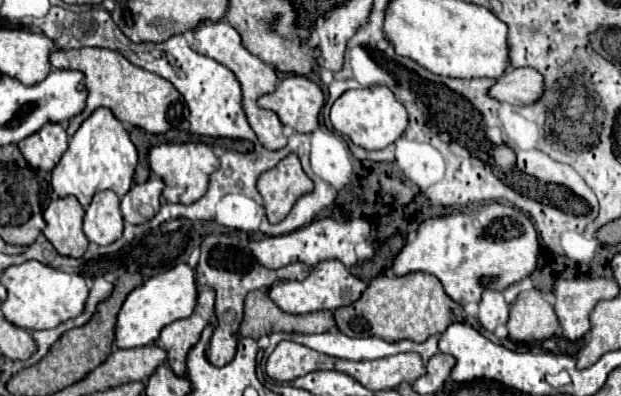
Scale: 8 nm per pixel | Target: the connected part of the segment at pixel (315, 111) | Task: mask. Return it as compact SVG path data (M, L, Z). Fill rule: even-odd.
M287 76L271 94L257 100L261 108L273 110L285 126L297 132L319 128L319 112L325 104L321 86L305 76Z

